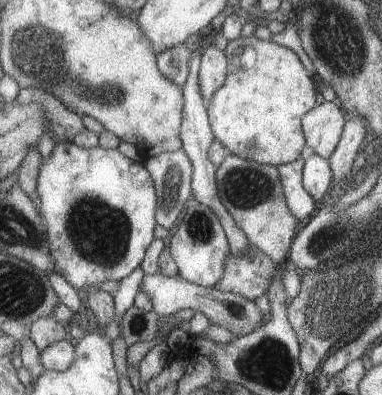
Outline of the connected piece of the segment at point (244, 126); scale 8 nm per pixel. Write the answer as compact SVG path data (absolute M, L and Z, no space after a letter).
M252 35L229 40L224 48L227 58L227 76L224 84L210 97L207 103L207 120L214 139L225 146L232 155L263 165L279 165L292 162L303 152L306 139L302 120L314 104L314 86L292 50Z

